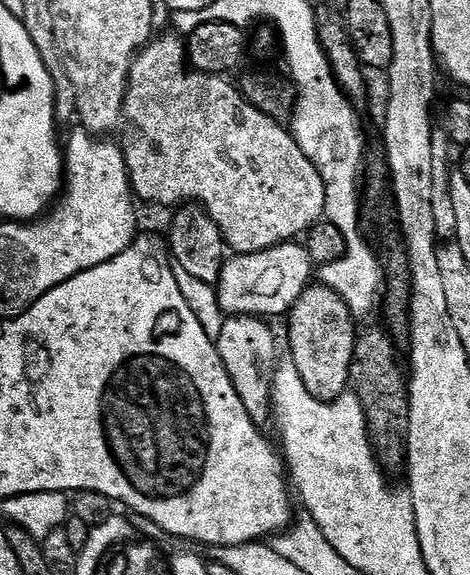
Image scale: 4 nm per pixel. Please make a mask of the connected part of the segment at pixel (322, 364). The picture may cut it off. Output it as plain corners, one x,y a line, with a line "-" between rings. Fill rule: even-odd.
312,283
301,294
299,301
291,307
285,323
287,323
287,344
291,347
289,359
297,366
297,374
301,374
307,392
313,394
318,400
330,402
348,391
351,383
351,363
353,362
357,327
355,328
356,321
351,312
338,296
334,292
328,291
323,284

